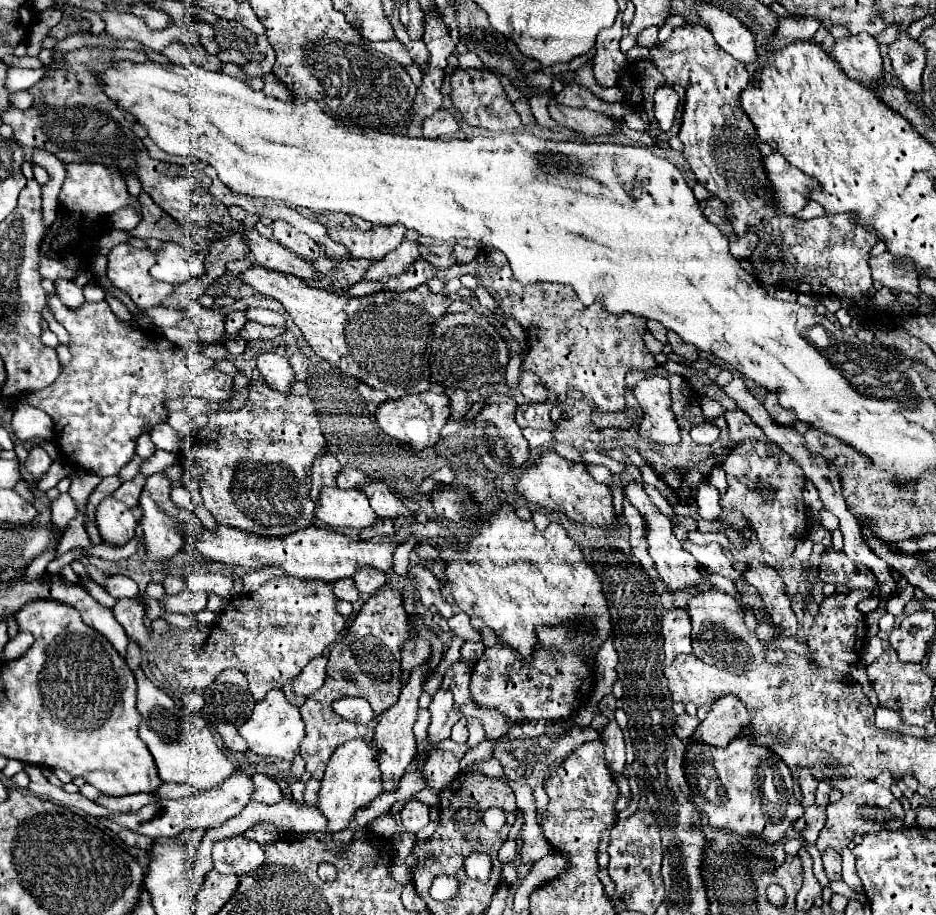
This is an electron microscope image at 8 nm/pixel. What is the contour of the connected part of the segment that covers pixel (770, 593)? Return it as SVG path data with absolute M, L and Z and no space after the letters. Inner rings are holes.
M755 562L749 566L749 570L743 576L749 584L753 584L757 588L759 596L763 598L765 610L771 616L771 622L781 628L779 636L795 638L797 636L797 618L791 610L789 596L783 592L785 584L783 584L779 572L771 566L763 566L763 564Z

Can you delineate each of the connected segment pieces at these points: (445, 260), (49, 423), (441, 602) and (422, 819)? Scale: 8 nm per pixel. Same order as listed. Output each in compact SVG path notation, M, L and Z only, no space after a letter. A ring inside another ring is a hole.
M419 244L419 254L435 268L449 268L457 264L453 248L449 248L447 244Z
M29 404L17 406L11 426L13 426L15 436L21 438L23 442L33 440L33 438L43 438L43 440L55 438L55 426L53 426L53 420L49 418L49 414L45 414L43 410L37 410Z
M413 566L411 568L411 580L417 588L417 594L419 594L419 600L429 608L429 606L436 606L440 611L440 614L445 619L449 619L454 616L451 605L445 601L441 593L441 580L425 570L423 566Z
M407 800L401 810L401 824L411 832L419 832L429 824L429 806L419 800Z

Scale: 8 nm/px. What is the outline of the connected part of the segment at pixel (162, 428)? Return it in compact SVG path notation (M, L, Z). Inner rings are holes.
M161 422L151 430L151 442L159 450L167 450L167 452L175 454L183 446L183 436L179 432L175 432L167 422Z

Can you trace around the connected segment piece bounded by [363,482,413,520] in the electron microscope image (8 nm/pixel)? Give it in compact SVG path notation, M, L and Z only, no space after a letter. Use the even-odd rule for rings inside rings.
M371 482L363 486L363 492L369 498L369 504L379 518L395 520L399 516L413 516L413 512L383 482Z

